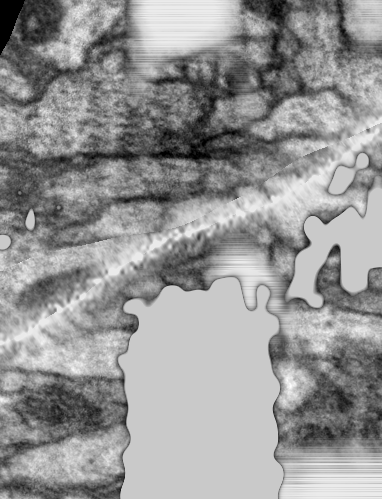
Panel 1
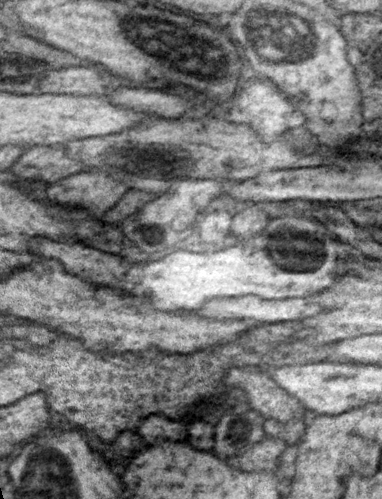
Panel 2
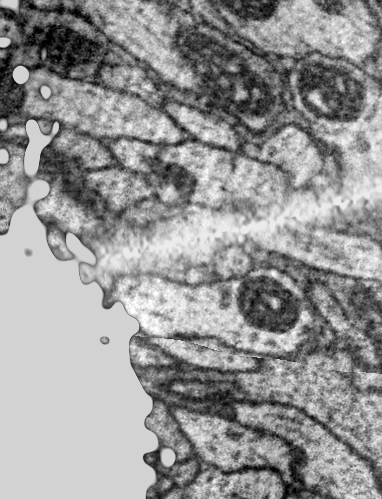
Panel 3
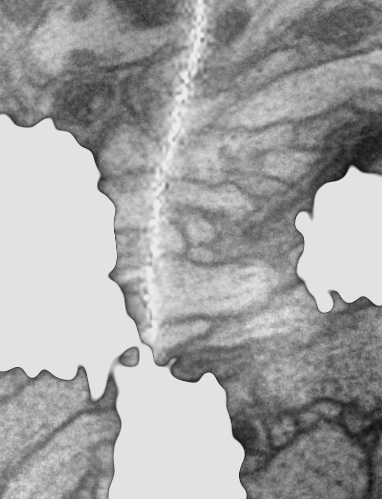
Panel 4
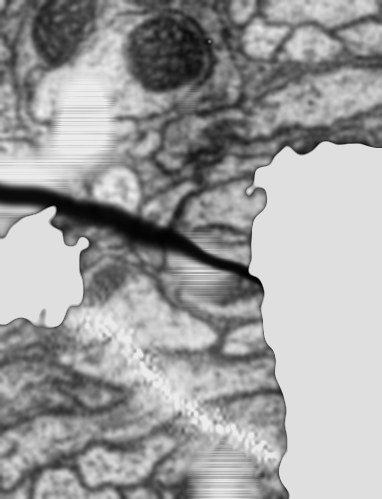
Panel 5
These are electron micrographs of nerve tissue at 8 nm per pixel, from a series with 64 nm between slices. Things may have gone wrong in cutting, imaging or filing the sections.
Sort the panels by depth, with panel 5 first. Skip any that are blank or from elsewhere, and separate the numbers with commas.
5, 1, 4, 3, 2

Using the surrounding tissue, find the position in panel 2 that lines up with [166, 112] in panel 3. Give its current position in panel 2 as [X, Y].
[127, 101]

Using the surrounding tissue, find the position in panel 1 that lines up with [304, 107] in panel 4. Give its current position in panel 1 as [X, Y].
[116, 340]

